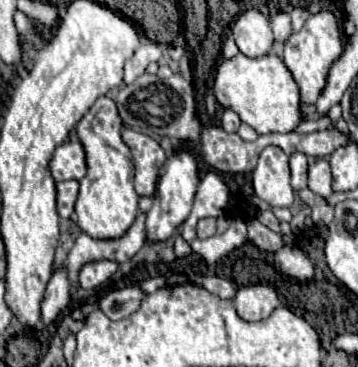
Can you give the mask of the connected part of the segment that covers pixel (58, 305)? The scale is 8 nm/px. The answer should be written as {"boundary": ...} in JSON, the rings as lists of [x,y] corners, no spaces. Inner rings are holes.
{"boundary":[[[58,266],[48,282],[48,288],[44,292],[42,300],[42,324],[54,322],[54,318],[70,304],[72,298],[72,284],[68,278],[66,266]]]}

